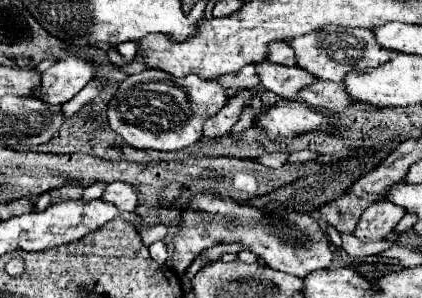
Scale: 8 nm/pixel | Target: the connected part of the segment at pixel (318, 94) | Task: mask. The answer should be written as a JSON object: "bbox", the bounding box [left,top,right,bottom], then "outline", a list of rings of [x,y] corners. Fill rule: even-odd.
{"bbox":[297,78,351,110],"outline":[[[315,78],[311,86],[301,88],[297,100],[305,100],[305,104],[309,106],[323,106],[327,110],[343,110],[351,102],[339,82],[329,82],[321,78]]]}

